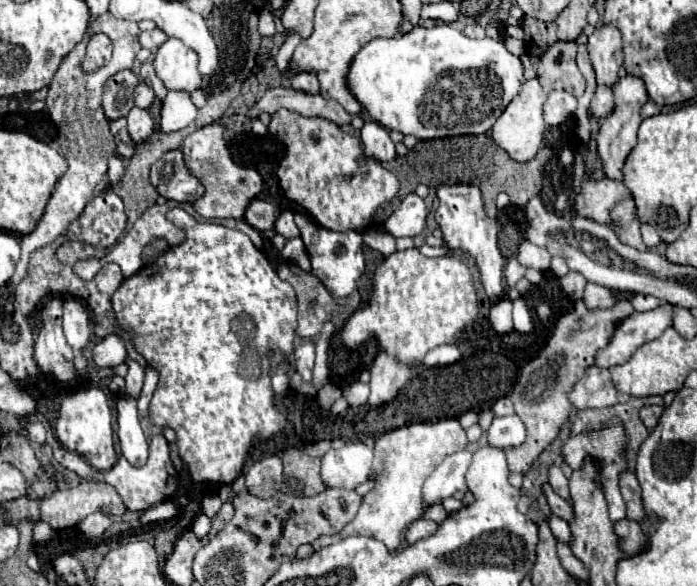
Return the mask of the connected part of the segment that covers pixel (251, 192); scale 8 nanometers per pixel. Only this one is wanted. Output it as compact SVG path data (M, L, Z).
M213 123L207 125L203 129L193 131L183 147L183 159L185 159L185 167L189 169L189 173L193 173L205 187L205 195L193 203L195 211L201 217L233 217L233 219L241 219L245 215L245 209L249 205L249 201L261 193L263 189L263 179L255 169L235 165L233 159L229 157L229 149L223 137L223 127Z

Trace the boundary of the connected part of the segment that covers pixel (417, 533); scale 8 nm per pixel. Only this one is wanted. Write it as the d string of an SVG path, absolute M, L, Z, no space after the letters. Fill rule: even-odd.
M417 519L417 521L413 521L411 525L409 525L409 529L407 529L407 533L405 533L405 541L407 541L407 545L413 545L413 543L417 543L419 539L425 539L425 537L429 537L429 535L433 535L435 531L437 531L437 523L435 521L431 521L431 519Z

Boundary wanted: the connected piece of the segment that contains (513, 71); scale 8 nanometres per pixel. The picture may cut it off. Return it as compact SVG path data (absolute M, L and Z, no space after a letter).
M407 17L413 23L409 33L399 37L377 37L371 39L353 57L349 73L345 77L349 93L361 103L369 117L389 131L401 131L403 135L413 135L417 139L439 139L455 135L481 135L489 133L501 109L509 105L513 97L519 95L523 65L521 59L509 53L503 41L469 39L453 25L435 25L431 29L421 27L419 17Z

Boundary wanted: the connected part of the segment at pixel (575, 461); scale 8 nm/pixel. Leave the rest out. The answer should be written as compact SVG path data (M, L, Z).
M611 419L607 423L605 429L597 431L597 433L591 433L591 435L577 435L577 437L569 437L563 445L563 457L565 461L571 465L571 469L577 469L583 465L585 457L591 455L595 457L599 463L601 463L601 471L599 471L599 483L605 491L605 497L607 497L607 503L609 503L609 517L611 521L617 521L617 519L623 519L625 517L625 501L619 493L619 487L617 487L617 475L621 471L625 471L625 457L623 457L623 451L625 451L625 445L627 445L627 437L625 437L625 427L619 419Z

